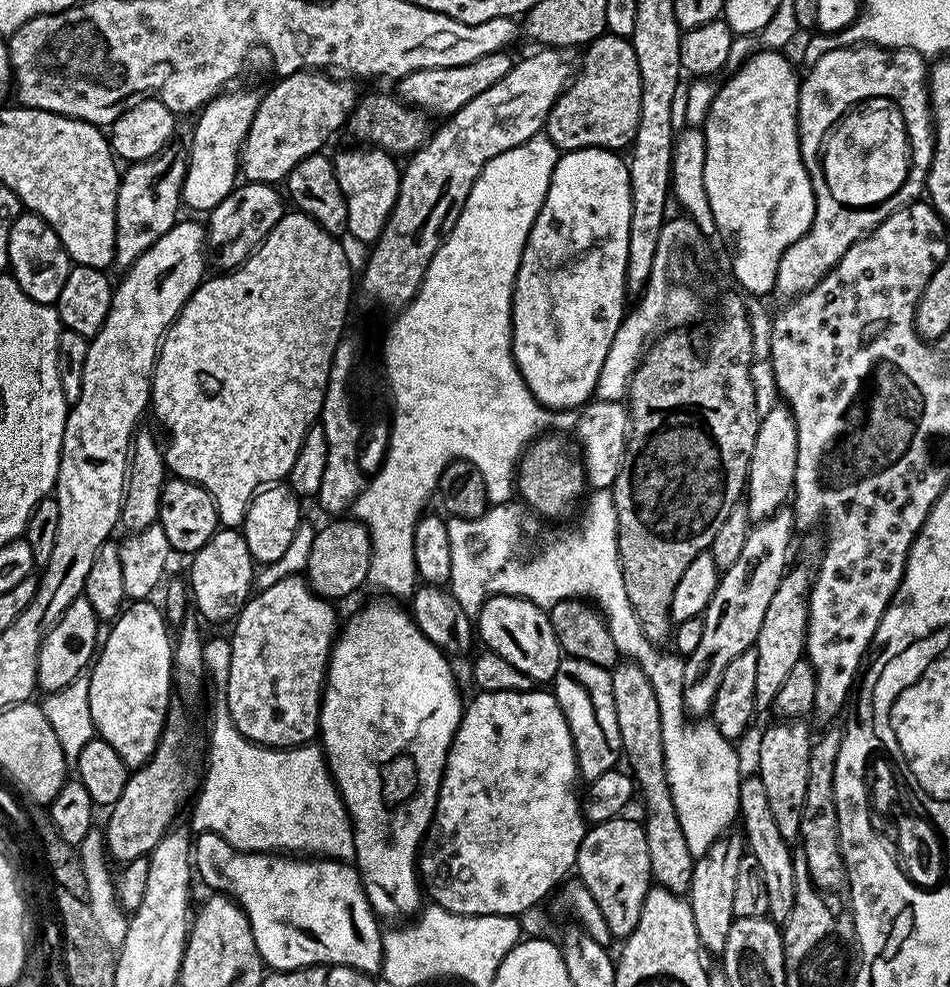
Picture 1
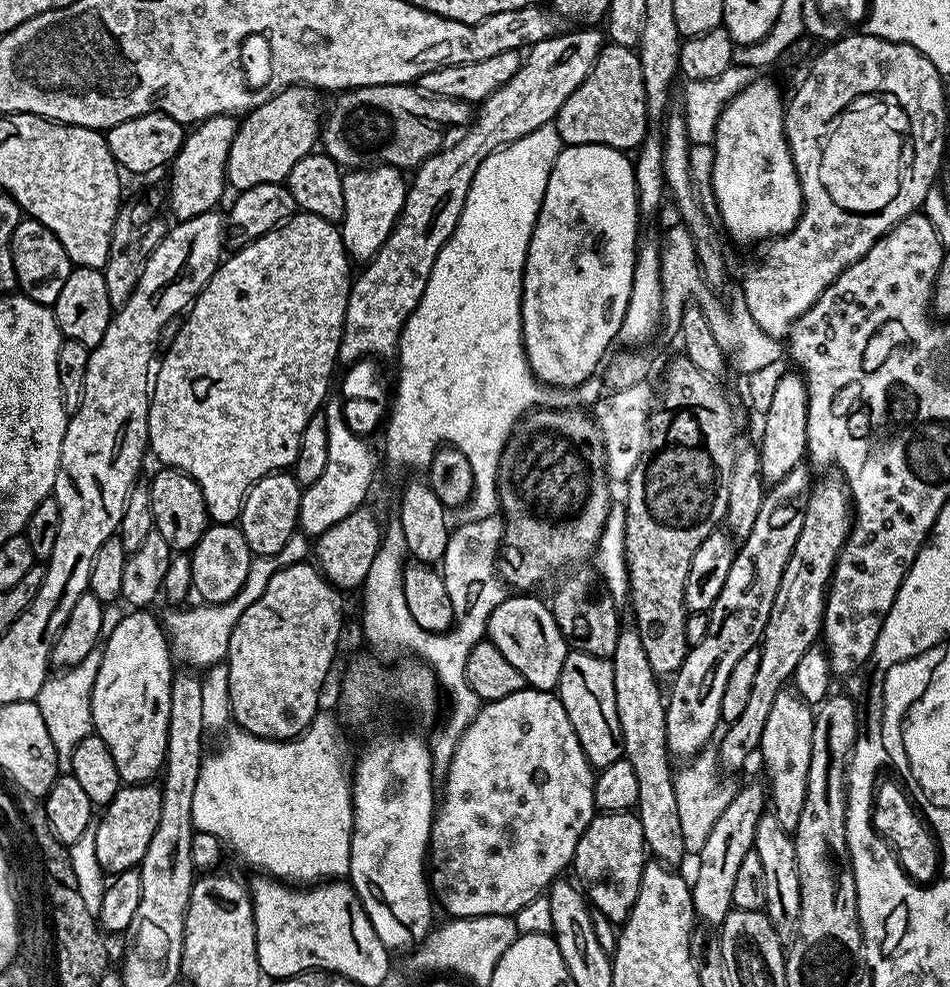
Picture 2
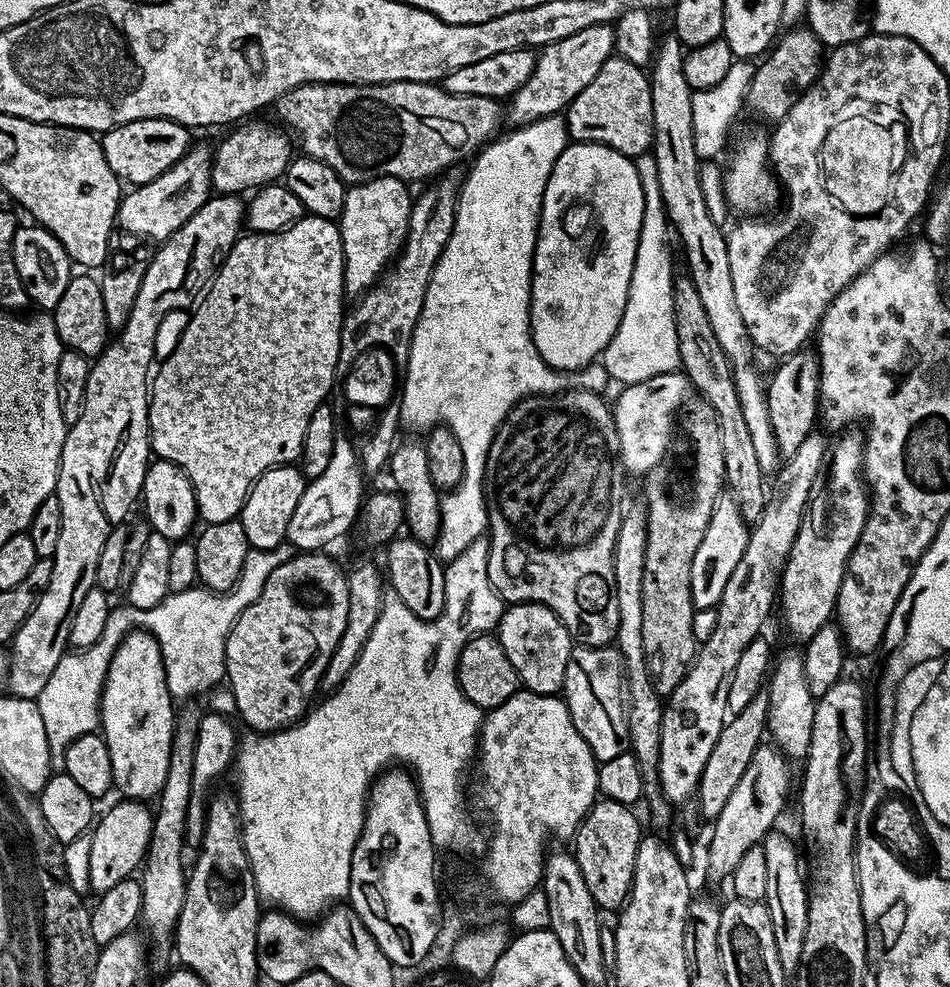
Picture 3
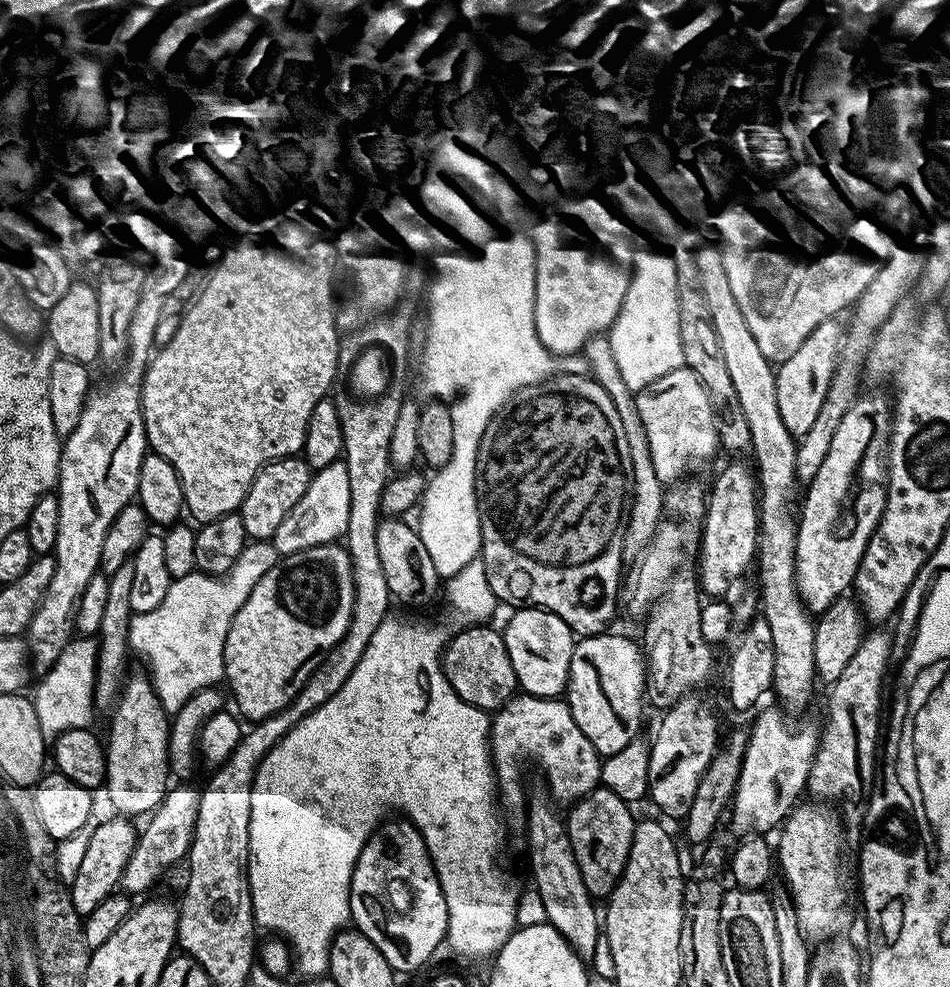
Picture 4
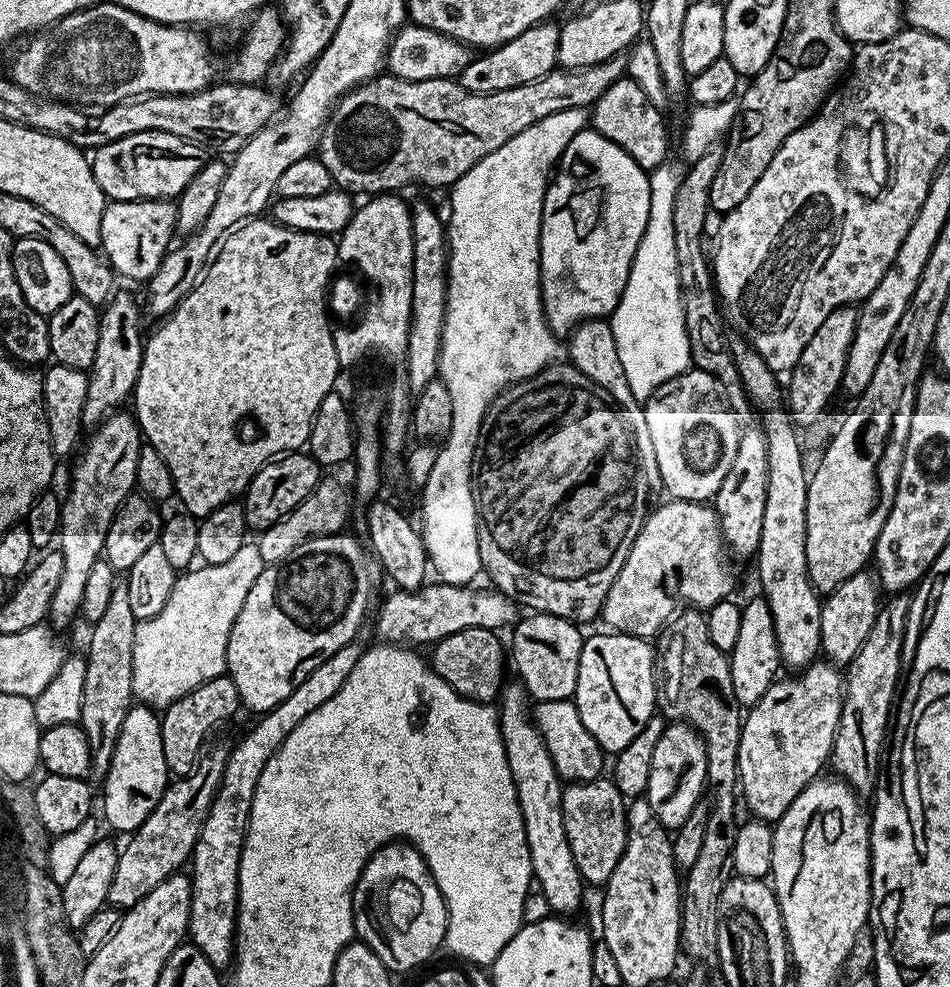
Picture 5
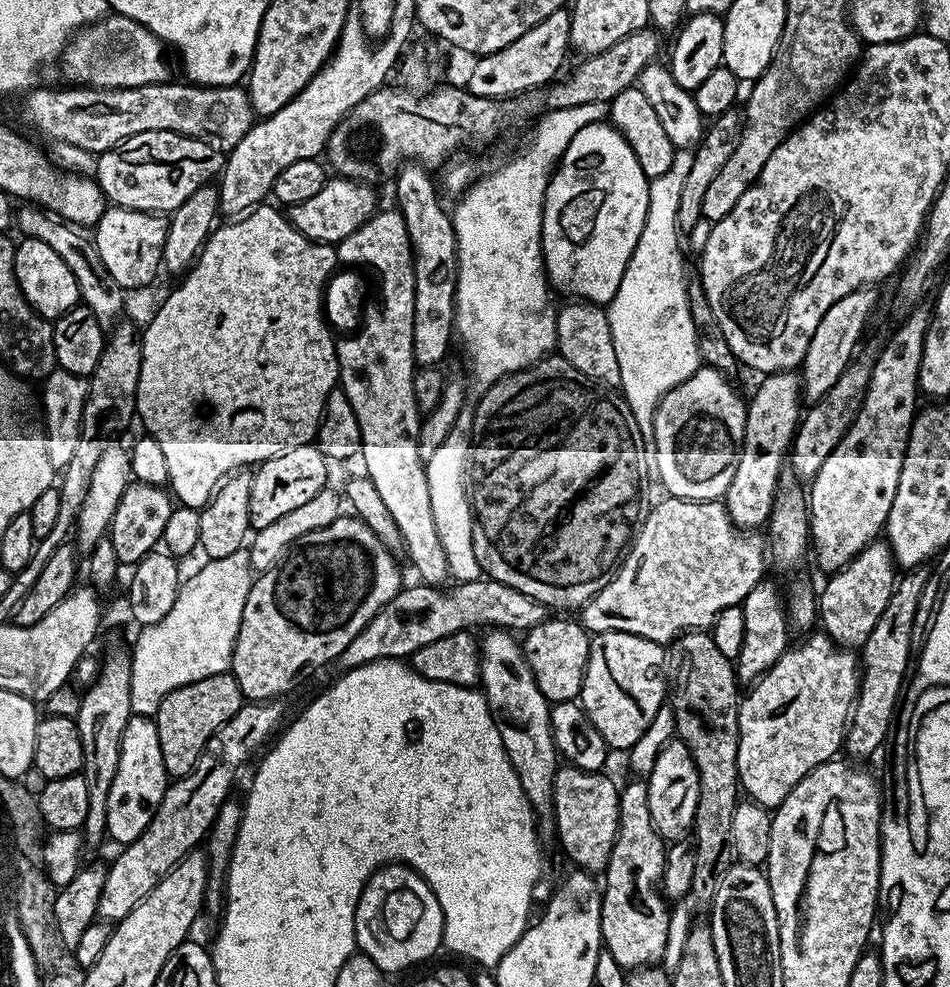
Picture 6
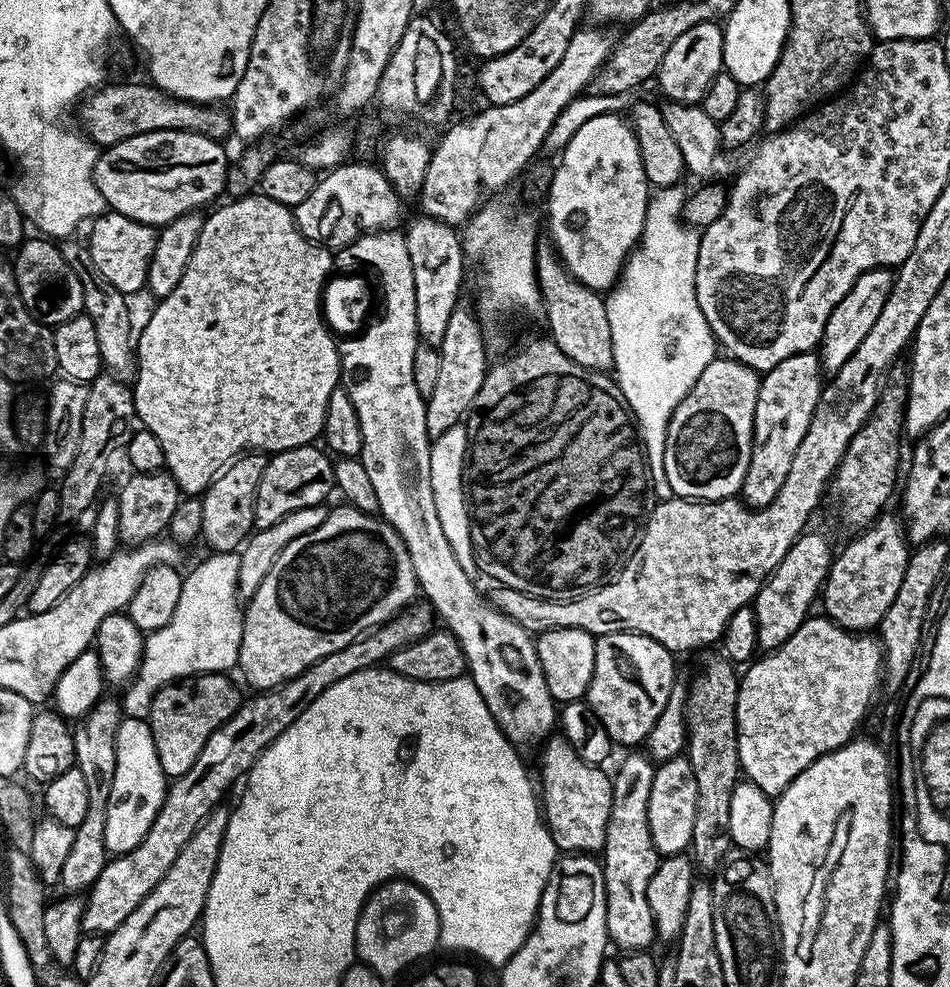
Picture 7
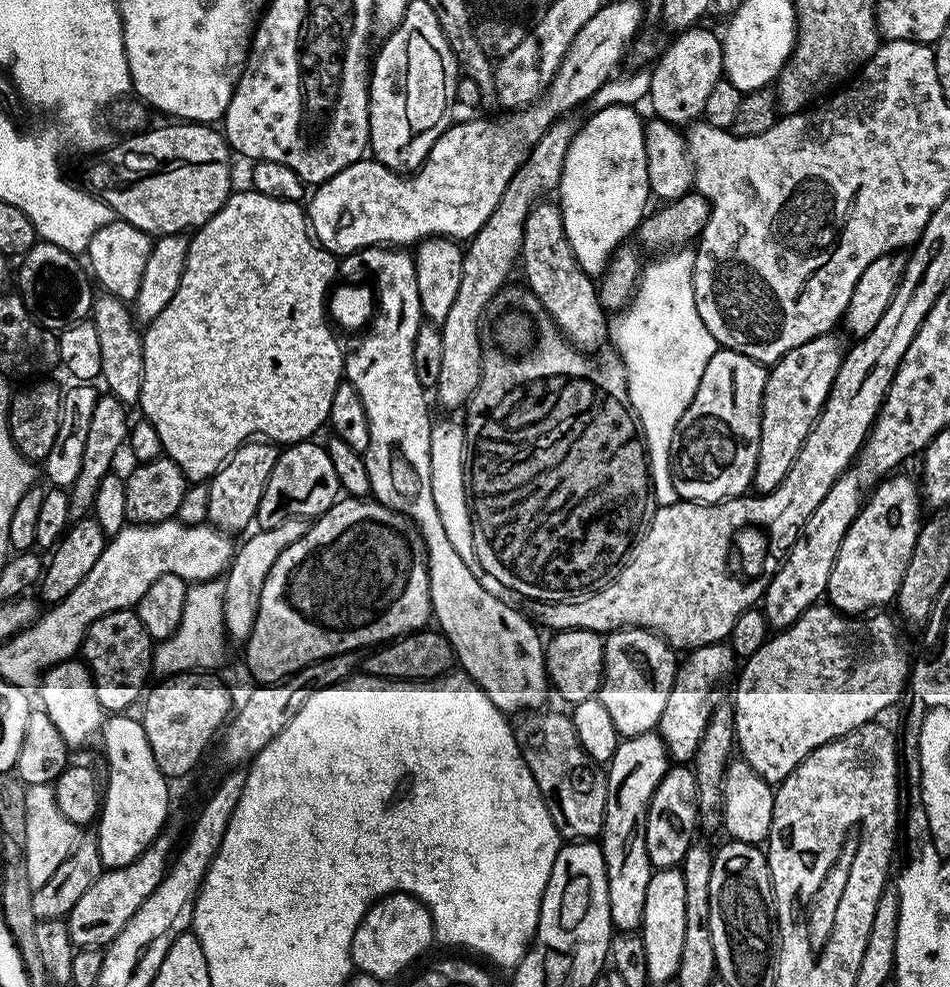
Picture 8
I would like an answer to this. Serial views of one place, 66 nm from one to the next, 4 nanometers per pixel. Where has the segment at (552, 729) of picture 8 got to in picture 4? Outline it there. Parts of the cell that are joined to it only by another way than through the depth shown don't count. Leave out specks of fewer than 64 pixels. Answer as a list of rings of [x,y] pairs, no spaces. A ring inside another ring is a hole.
[[[597,786],[571,805],[572,813],[567,813],[566,823],[570,846],[586,882],[586,890],[593,898],[607,898],[612,895],[614,886],[618,886],[626,862],[630,858],[630,842],[634,842],[634,830],[637,817],[632,816],[633,809],[614,790]]]

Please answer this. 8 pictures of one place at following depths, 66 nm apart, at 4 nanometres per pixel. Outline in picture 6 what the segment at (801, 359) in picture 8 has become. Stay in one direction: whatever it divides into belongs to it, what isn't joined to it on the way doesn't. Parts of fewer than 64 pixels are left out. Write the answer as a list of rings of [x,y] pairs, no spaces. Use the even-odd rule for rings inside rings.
[[[795,371],[770,372],[756,388],[752,400],[747,401],[746,430],[742,442],[742,454],[738,458],[738,470],[722,498],[730,518],[741,530],[760,530],[768,523],[774,506],[776,487],[780,473],[785,471],[790,456],[792,438],[800,426],[802,415],[802,389]]]

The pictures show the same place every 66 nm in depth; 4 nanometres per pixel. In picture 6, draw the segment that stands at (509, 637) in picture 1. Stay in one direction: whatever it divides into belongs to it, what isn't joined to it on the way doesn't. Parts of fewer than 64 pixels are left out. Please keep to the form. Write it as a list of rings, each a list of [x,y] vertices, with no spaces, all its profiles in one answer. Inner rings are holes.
[[[545,618],[541,624],[528,629],[522,636],[524,657],[538,682],[538,690],[542,690],[542,694],[552,704],[576,700],[584,681],[590,636],[583,624],[572,620]]]

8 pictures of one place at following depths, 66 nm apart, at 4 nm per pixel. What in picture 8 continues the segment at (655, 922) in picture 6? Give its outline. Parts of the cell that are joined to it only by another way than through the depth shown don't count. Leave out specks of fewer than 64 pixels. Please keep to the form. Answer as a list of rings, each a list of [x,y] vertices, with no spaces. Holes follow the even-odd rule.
[[[659,731],[621,739],[606,768],[606,814],[602,847],[608,879],[608,901],[613,929],[636,932],[646,902],[646,886],[654,871],[646,854],[646,818],[654,790],[667,774],[670,757]]]

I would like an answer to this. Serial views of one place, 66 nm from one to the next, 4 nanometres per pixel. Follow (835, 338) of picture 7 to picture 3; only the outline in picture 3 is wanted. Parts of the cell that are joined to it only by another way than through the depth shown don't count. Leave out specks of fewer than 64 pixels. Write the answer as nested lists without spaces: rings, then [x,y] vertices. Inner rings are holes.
[[[801,350],[781,359],[766,384],[770,426],[781,457],[788,457],[817,427],[820,410],[820,362],[812,350]]]

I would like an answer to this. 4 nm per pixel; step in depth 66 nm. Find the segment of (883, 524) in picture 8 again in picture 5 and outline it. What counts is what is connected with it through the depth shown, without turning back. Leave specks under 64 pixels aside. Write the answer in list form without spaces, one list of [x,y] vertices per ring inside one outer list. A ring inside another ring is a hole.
[[[868,570],[846,578],[842,586],[827,593],[820,606],[822,610],[821,653],[837,666],[848,665],[854,658],[854,654],[862,650],[862,642],[866,642],[866,634],[870,634],[870,626],[874,626],[874,618],[878,614],[881,603],[882,596],[878,591],[878,581]]]

